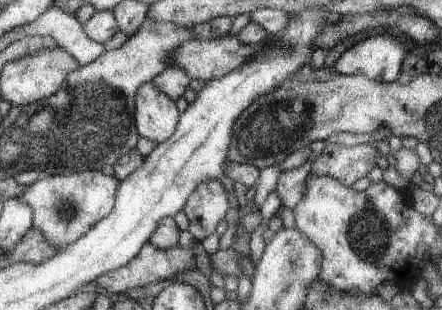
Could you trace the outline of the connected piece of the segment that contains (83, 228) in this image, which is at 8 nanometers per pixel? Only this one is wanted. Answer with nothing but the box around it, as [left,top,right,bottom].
[18,171,120,251]

